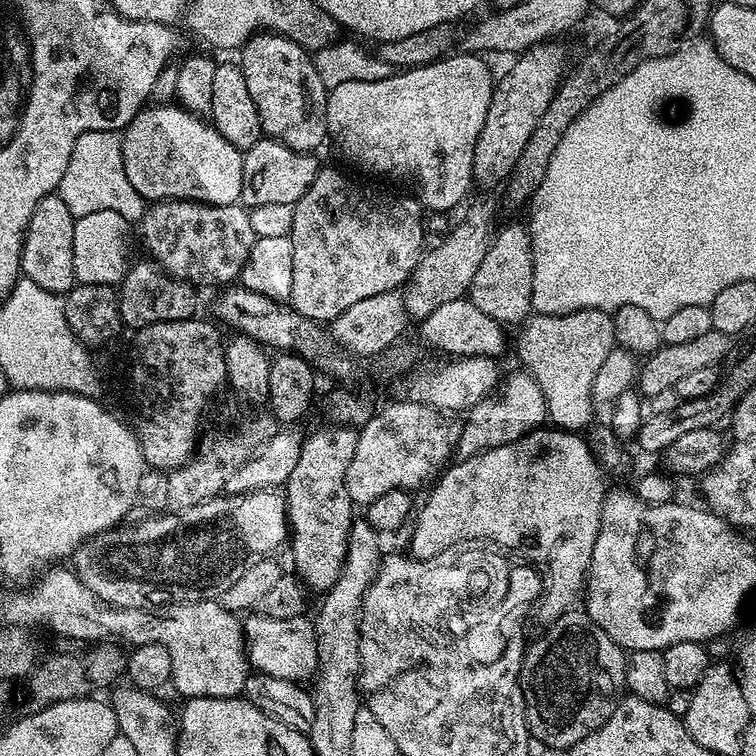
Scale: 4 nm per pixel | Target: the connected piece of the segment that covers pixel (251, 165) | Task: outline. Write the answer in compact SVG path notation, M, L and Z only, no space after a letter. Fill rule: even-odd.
M260 139L257 144L250 146L244 152L239 203L249 209L276 204L295 206L302 198L302 194L310 190L314 178L320 172L322 164L321 161L316 161L316 158L310 152L290 150L290 146L277 140Z

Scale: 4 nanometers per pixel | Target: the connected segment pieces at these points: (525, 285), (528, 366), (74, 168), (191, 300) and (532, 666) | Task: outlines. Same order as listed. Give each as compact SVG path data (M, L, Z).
M510 224L495 233L469 288L468 298L478 310L506 328L524 323L532 314L533 248L525 225Z
M596 308L574 311L568 315L535 313L532 316L516 334L516 354L523 363L523 369L535 378L542 390L549 421L561 431L583 431L582 428L591 422L592 414L596 411L592 401L594 377L610 350L616 347L612 317Z
M87 132L77 138L70 162L66 162L66 174L62 174L58 195L66 206L70 206L70 214L74 217L114 210L129 222L136 222L146 207L146 201L137 194L134 186L130 186L130 178L126 178L124 146L121 137L114 132Z
M144 258L141 264L133 263L118 285L120 322L125 329L139 330L158 322L190 320L196 312L197 289L187 280L179 280L165 272L159 264Z
M568 610L555 618L557 620L533 644L527 645L524 660L520 663L520 689L524 691L524 713L531 738L541 740L546 748L567 750L586 738L586 734L602 727L619 706L626 692L626 652L612 641L602 626L589 618L587 611Z

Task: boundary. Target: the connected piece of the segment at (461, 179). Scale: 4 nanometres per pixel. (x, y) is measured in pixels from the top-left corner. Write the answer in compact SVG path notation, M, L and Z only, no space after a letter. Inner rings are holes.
M449 54L432 64L397 70L390 78L382 78L378 82L342 82L342 86L334 86L328 93L326 102L326 118L328 119L328 135L331 143L340 147L340 152L352 164L357 164L364 172L377 172L380 176L405 176L420 187L418 200L429 213L451 213L465 203L464 194L474 188L472 167L474 166L474 146L478 142L478 134L482 134L482 122L486 122L486 110L490 110L490 98L494 87L494 75L483 64L479 55Z

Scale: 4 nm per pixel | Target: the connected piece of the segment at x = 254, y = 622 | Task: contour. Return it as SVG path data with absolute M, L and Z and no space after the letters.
M259 614L252 615L247 617L249 620L243 621L249 665L257 673L272 675L276 679L288 679L297 682L311 681L316 675L316 667L318 666L315 623L304 616L283 620L282 618L270 618Z

